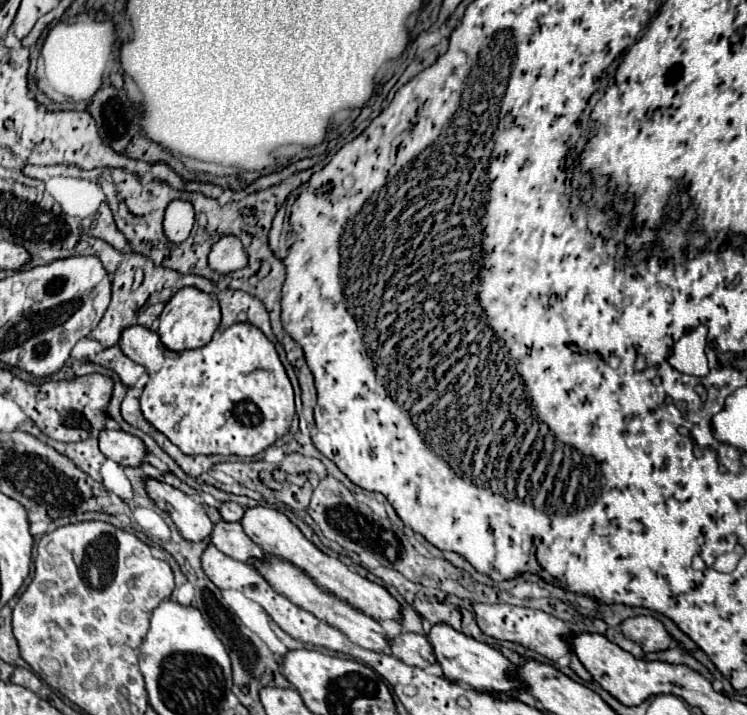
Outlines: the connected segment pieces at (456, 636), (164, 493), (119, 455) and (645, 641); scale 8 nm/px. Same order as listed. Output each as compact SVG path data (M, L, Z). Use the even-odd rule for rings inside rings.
M434 623L430 633L426 633L424 637L430 641L434 657L442 667L444 677L448 677L450 681L464 681L472 685L476 691L488 691L490 695L500 695L500 697L504 695L504 691L520 689L520 685L510 677L516 671L516 665L510 663L504 655L500 655L490 645L480 643L474 637L468 637L464 633L458 633L446 623Z
M146 477L144 487L148 497L156 503L156 507L170 513L174 525L178 527L184 539L202 541L210 535L212 521L206 517L206 513L196 505L196 501L190 495L154 477Z
M102 429L98 435L98 445L100 445L100 451L108 459L112 459L120 465L134 467L134 465L140 465L144 461L144 453L146 453L144 443L126 431Z
M648 615L624 619L620 623L620 631L624 633L626 639L640 645L646 653L668 649L670 641L672 641L672 637L666 633L664 625L658 619L648 617Z

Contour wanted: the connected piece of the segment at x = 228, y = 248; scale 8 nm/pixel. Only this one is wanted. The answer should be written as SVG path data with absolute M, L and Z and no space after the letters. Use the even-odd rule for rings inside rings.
M224 235L220 241L216 241L208 255L210 269L218 273L242 269L247 263L248 257L241 240L234 235Z

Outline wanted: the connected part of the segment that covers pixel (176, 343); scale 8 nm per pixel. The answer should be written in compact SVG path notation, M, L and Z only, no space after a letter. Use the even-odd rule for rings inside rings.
M184 287L176 295L172 295L172 299L164 305L158 321L160 321L158 335L168 349L172 349L172 351L196 349L196 347L204 347L212 339L214 331L218 329L220 307L212 299L212 295L208 295L196 287Z

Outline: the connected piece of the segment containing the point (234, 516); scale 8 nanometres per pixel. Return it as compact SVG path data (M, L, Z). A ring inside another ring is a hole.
M232 501L220 503L218 511L220 511L220 515L222 515L224 521L240 521L240 515L244 513L244 509L238 503L232 503Z

